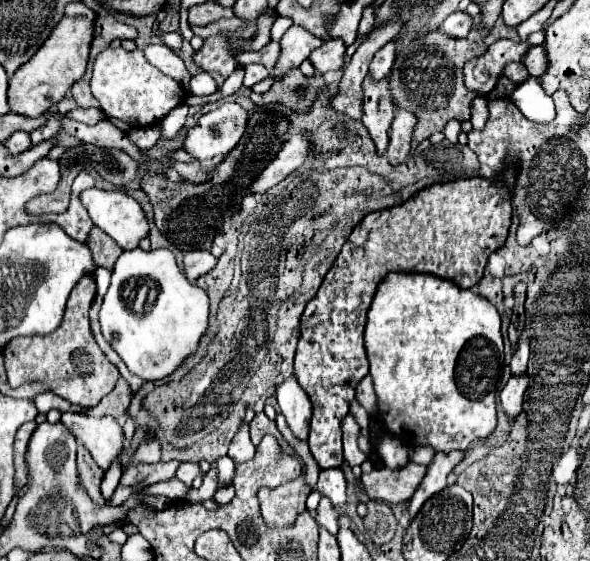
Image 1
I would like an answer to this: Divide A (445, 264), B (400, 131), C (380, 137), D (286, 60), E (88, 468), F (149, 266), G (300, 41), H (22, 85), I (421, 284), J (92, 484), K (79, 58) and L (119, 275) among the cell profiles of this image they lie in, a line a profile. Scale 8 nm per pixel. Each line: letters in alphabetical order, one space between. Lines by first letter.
A
B
C
D G
E J
F L
H K
I

